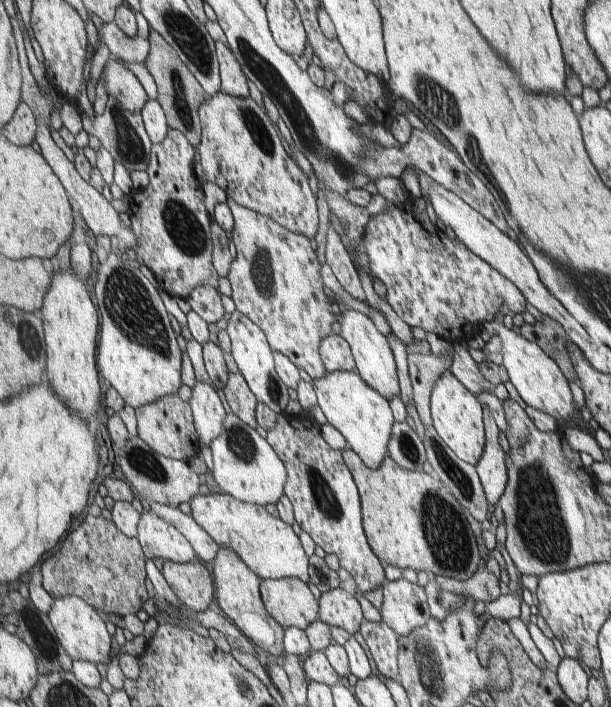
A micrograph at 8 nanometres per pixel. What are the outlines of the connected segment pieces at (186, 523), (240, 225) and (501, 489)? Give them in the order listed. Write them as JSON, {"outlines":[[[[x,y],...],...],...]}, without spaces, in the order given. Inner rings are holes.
{"outlines":[[[[154,501],[149,502],[150,509],[163,518],[165,522],[171,523],[192,543],[197,556],[205,562],[213,563],[217,558],[220,545],[199,525],[192,515],[181,512],[179,508],[163,505]]],[[[228,198],[227,204],[234,216],[234,230],[231,235],[237,256],[232,263],[228,280],[232,286],[231,298],[236,309],[265,332],[273,351],[285,354],[313,380],[325,378],[328,371],[321,358],[321,342],[333,335],[333,324],[338,322],[339,314],[334,308],[334,300],[331,301],[325,294],[325,282],[321,276],[323,262],[313,250],[311,240],[303,234],[293,233],[269,216],[239,205],[231,198]]],[[[484,409],[484,424],[486,428],[486,448],[484,457],[477,464],[481,484],[485,496],[493,507],[500,504],[508,484],[507,452],[501,446],[501,430],[497,426],[495,416],[491,410]]]]}

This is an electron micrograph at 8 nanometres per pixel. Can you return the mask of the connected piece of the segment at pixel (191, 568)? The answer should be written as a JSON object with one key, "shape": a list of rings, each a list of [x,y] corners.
{"shape":[[[164,560],[163,575],[177,597],[192,610],[208,610],[216,600],[216,584],[212,572],[201,562],[177,563]]]}

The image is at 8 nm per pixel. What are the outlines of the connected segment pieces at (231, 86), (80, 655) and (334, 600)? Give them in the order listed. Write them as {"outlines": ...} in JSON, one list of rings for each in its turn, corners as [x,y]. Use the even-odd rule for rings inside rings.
{"outlines":[[[[216,41],[217,56],[220,63],[223,91],[230,96],[248,98],[249,84],[247,76],[243,73],[239,60],[231,51],[228,44]]],[[[69,594],[69,596],[61,596],[61,598],[55,599],[47,614],[55,632],[57,632],[59,642],[73,660],[89,660],[89,662],[95,662],[95,664],[105,665],[113,658],[117,649],[113,636],[107,630],[105,620],[95,609],[91,603],[82,597]]],[[[335,588],[322,594],[320,620],[327,625],[343,628],[351,635],[359,633],[365,616],[359,600],[344,588]]]]}

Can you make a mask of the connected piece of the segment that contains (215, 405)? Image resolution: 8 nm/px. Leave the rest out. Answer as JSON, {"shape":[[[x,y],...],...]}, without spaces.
{"shape":[[[205,381],[196,382],[190,404],[194,413],[194,423],[198,438],[203,446],[210,447],[215,438],[219,438],[225,429],[227,410],[219,396],[217,388]]]}

